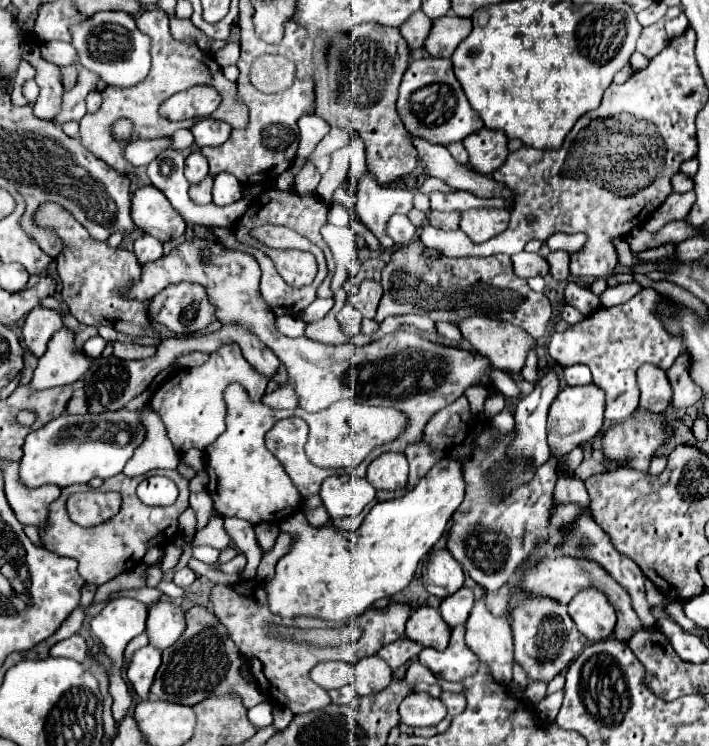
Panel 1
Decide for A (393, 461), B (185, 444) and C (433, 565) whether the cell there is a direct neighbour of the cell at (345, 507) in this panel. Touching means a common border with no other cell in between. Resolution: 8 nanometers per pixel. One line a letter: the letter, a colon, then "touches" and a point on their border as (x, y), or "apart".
A: touches (370, 484)
B: apart
C: apart

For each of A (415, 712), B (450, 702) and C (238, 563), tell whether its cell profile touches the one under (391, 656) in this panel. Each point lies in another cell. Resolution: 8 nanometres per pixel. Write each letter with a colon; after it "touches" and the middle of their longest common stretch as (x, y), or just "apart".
A: apart
B: apart
C: apart

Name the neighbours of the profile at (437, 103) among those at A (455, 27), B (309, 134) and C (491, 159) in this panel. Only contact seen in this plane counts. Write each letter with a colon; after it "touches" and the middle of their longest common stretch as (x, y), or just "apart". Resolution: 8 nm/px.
A: touches (440, 57)
B: apart
C: touches (472, 133)

